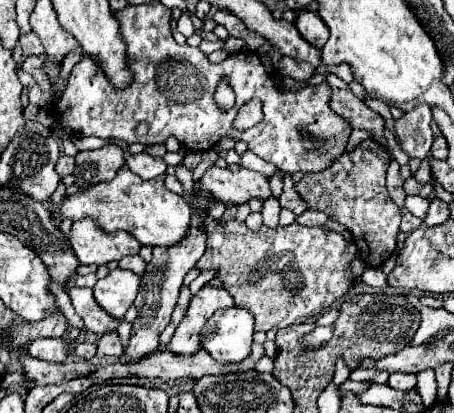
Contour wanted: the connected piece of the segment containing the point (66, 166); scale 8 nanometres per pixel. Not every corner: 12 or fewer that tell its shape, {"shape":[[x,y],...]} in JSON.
{"shape":[[67,155],[59,157],[57,173],[71,175],[75,169],[75,159]]}

